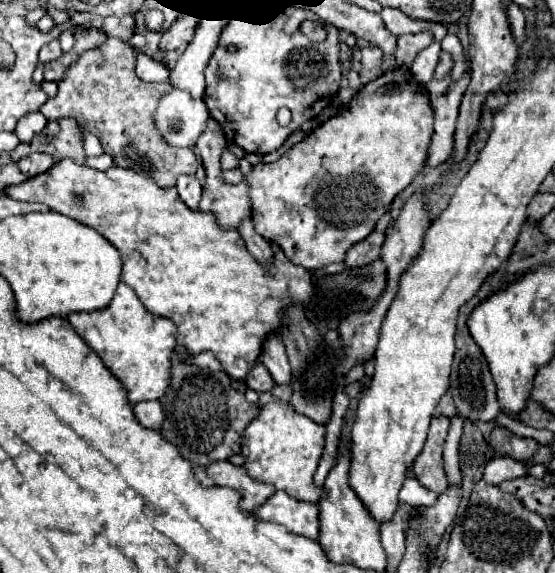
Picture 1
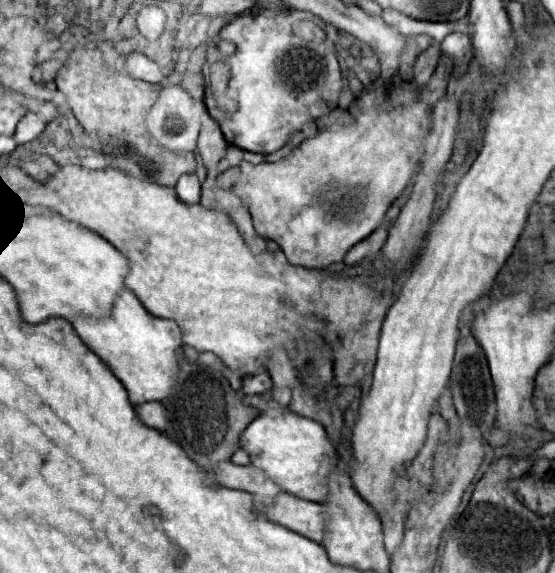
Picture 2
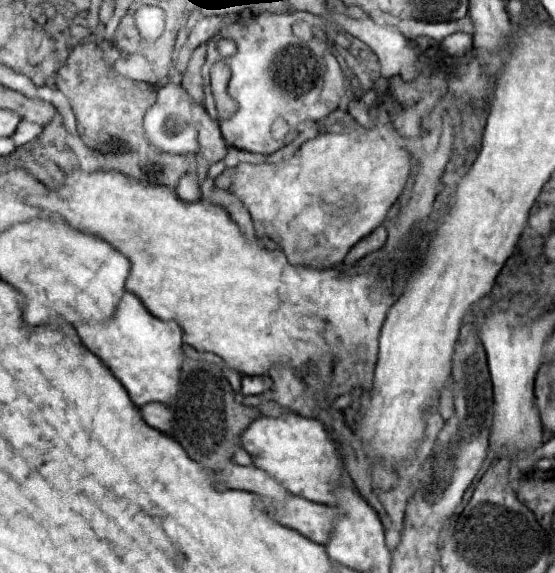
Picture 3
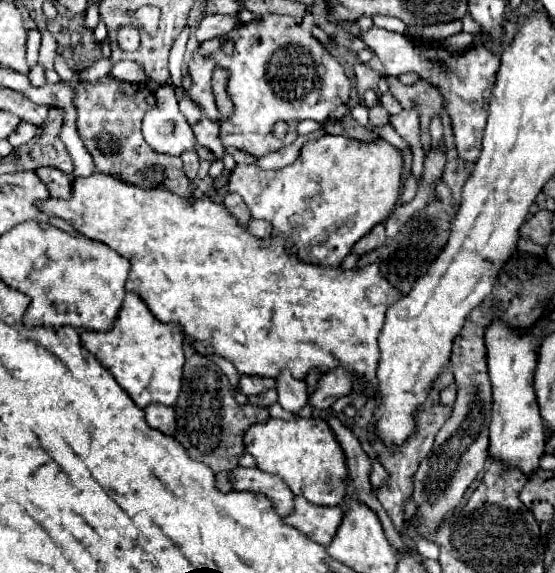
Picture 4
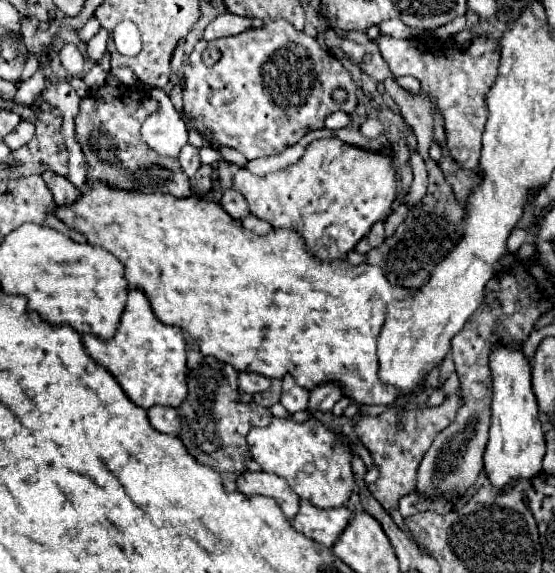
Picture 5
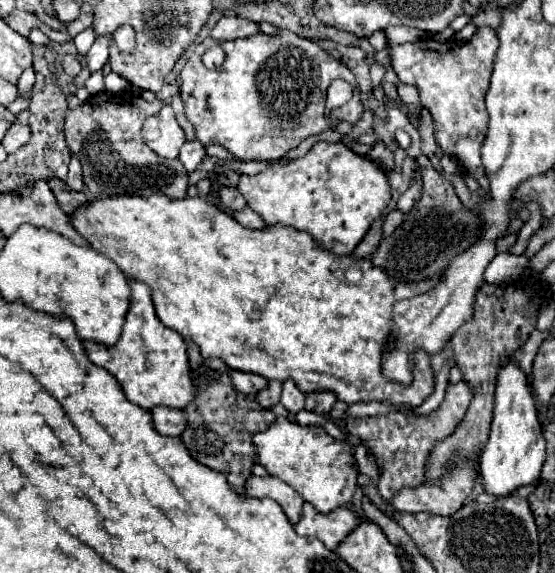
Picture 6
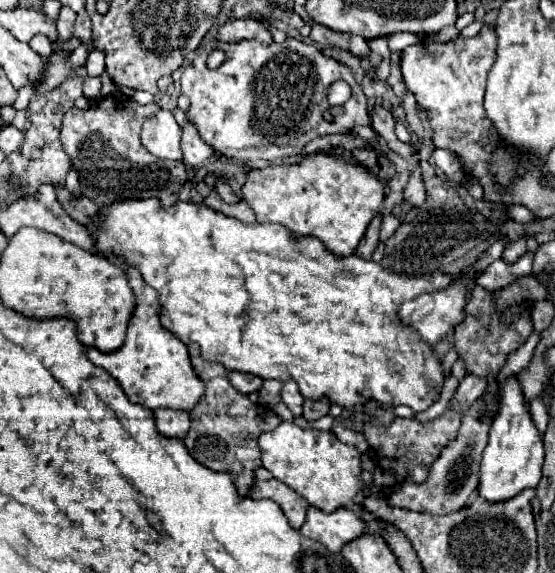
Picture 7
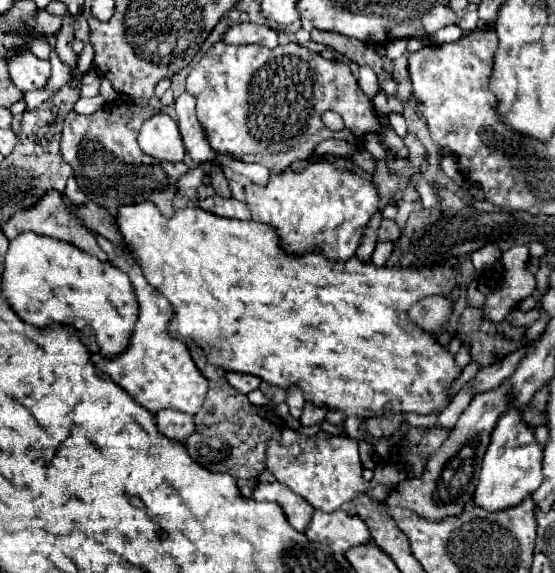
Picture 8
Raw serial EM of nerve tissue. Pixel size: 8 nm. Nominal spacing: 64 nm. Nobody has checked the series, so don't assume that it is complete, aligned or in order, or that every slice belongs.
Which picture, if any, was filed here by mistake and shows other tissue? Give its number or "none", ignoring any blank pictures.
none

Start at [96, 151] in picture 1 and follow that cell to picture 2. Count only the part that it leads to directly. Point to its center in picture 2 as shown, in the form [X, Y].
[80, 137]

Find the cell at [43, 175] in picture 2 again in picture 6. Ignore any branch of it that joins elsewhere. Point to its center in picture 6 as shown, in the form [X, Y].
[69, 200]

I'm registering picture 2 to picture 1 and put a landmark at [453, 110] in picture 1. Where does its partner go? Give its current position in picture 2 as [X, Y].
[453, 110]

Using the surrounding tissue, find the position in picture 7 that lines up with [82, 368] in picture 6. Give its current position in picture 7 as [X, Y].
[82, 368]

